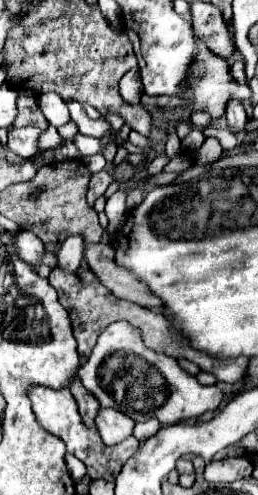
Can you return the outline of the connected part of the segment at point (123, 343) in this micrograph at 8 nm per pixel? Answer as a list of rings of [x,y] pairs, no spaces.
[[[114,322],[100,334],[90,358],[80,366],[78,378],[84,388],[96,396],[102,408],[116,408],[134,422],[146,422],[156,416],[160,424],[176,424],[216,410],[224,398],[220,388],[198,384],[198,380],[184,372],[174,358],[146,348],[140,332],[128,322]]]

